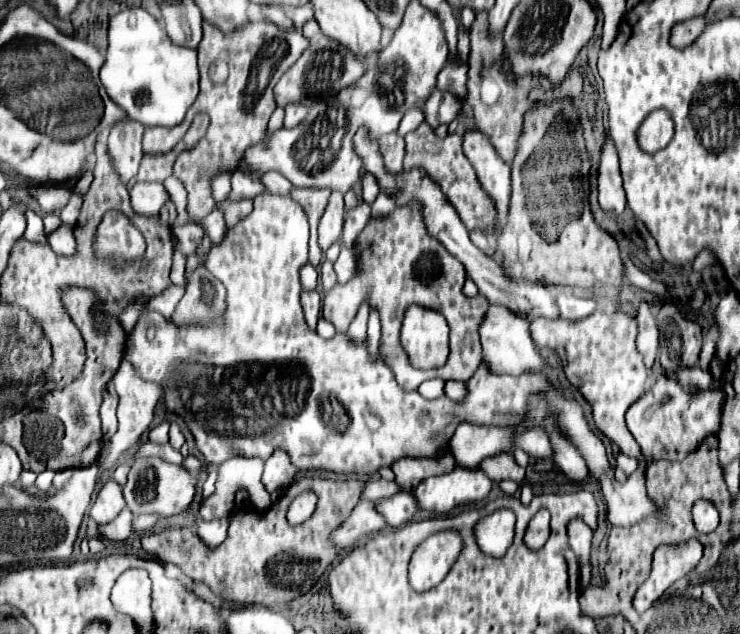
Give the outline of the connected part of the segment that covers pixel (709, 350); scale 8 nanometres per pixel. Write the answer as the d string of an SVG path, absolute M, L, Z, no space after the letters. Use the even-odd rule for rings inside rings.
M705 340L703 342L698 360L698 366L702 370L705 370L705 372L709 372L709 362L711 362L714 353L715 344L712 341Z

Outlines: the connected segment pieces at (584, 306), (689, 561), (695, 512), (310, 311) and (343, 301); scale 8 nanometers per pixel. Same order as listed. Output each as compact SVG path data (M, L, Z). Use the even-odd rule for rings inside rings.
M561 292L557 296L557 304L559 304L559 318L567 318L567 320L577 320L577 318L581 320L595 310L595 302L577 298L571 292Z
M691 540L681 546L659 546L653 554L653 570L633 597L633 607L642 614L661 598L667 588L687 572L691 572L703 556L703 545Z
M697 500L691 508L691 516L697 532L713 532L719 524L719 512L709 500Z
M303 292L303 294L301 294L301 306L303 306L305 322L309 324L309 328L315 330L317 320L319 320L319 312L321 312L319 294L317 294L317 292Z
M411 202L405 208L397 208L385 218L371 218L365 230L357 238L357 274L347 284L337 284L331 292L325 294L325 318L333 322L337 332L347 332L347 326L353 322L365 294L373 308L381 314L381 354L397 376L397 382L405 390L417 390L419 384L427 378L443 380L469 380L481 364L481 342L479 326L481 316L485 316L489 302L471 300L463 294L465 266L453 258L445 247L430 236L421 216L421 206ZM409 304L421 304L441 312L451 328L451 352L445 366L435 370L415 370L409 366L405 352L399 346L399 328L403 312Z

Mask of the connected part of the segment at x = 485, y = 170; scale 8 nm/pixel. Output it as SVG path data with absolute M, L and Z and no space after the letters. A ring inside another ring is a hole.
M465 132L465 156L477 170L477 178L481 182L481 188L489 194L489 198L495 202L497 210L497 224L495 224L495 236L499 234L501 226L507 220L509 200L511 200L511 166L507 166L499 156L493 144L479 132Z

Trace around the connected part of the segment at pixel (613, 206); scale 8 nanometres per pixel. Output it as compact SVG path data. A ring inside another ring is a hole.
M605 134L605 144L601 150L601 160L597 168L597 180L599 180L597 200L600 207L606 211L622 213L626 208L626 196L621 184L617 148L609 134Z

